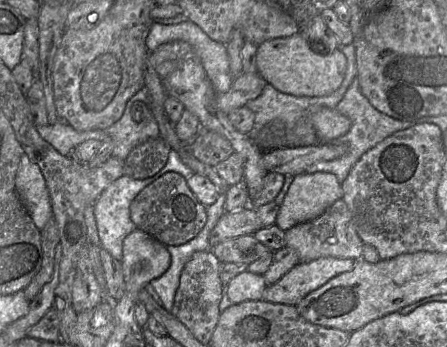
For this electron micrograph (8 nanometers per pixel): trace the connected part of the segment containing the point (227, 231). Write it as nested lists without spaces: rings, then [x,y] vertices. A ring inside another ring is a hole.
[[[249,204],[244,209],[225,212],[210,233],[209,242],[211,247],[229,239],[254,234],[262,229],[263,225],[256,209]]]

